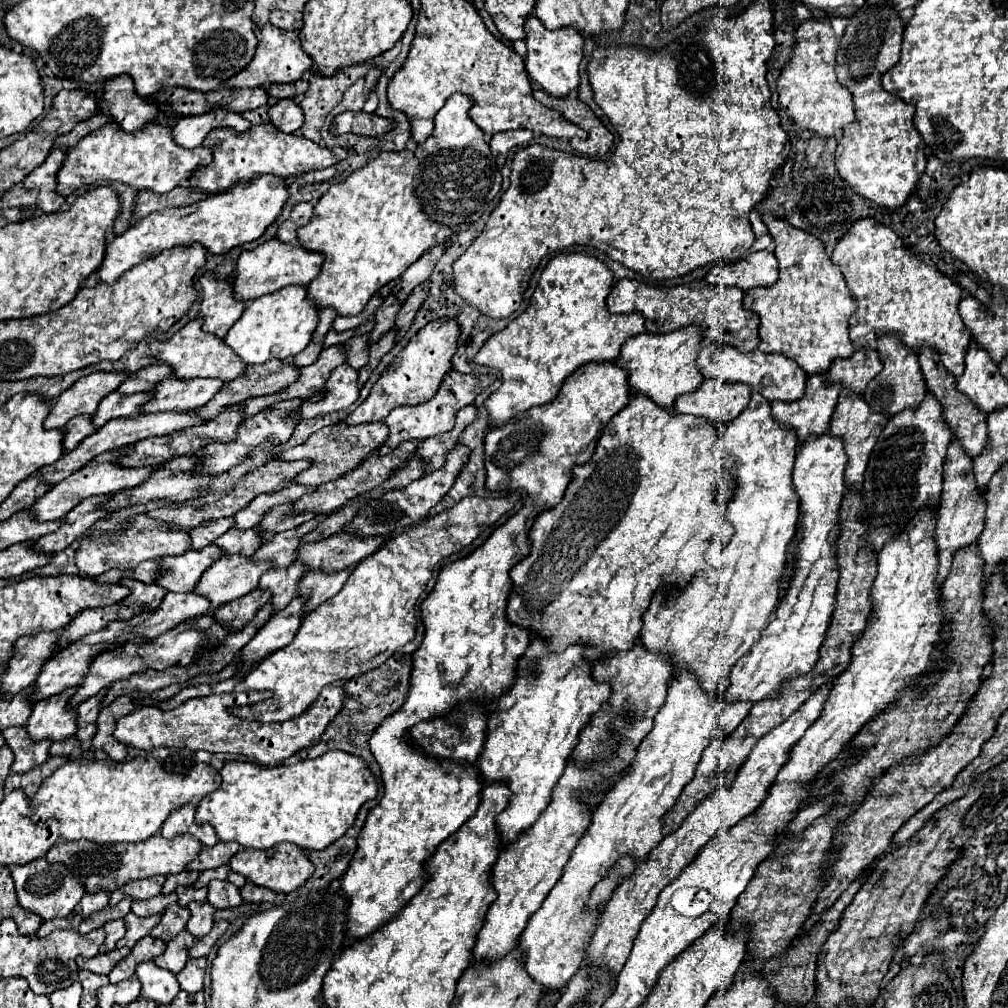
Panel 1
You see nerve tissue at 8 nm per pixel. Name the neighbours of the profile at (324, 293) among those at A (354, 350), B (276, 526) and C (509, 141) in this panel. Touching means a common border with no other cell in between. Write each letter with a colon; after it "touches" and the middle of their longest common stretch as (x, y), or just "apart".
A: apart
B: apart
C: touches (492, 153)

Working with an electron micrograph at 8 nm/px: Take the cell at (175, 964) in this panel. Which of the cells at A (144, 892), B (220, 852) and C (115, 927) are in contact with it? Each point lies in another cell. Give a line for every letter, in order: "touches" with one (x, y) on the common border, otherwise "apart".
A: apart
B: apart
C: apart

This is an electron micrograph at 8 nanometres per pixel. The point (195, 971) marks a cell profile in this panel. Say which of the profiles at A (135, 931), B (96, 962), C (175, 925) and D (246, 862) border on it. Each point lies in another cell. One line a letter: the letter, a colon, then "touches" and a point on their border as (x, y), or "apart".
A: apart
B: apart
C: apart
D: apart

